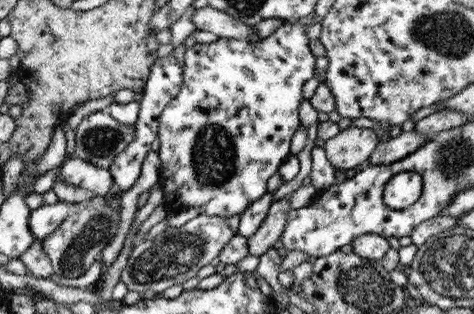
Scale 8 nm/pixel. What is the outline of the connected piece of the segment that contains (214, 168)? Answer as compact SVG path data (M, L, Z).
M283 22L277 30L269 34L267 38L255 43L247 43L243 40L218 38L210 44L195 44L191 48L185 50L183 56L182 67L182 83L178 93L165 105L162 113L158 116L157 138L159 138L159 146L157 154L159 157L159 170L157 174L157 183L161 188L163 200L165 203L177 204L185 209L192 206L199 208L199 213L229 218L240 215L246 206L253 204L259 200L262 194L266 191L266 181L270 176L277 173L277 168L283 162L283 159L290 154L289 145L291 136L300 127L299 119L297 119L297 108L303 100L301 96L301 86L309 78L313 77L313 65L315 64L315 57L312 56L308 49L309 39L305 36L305 29L308 25L301 25L301 23Z

